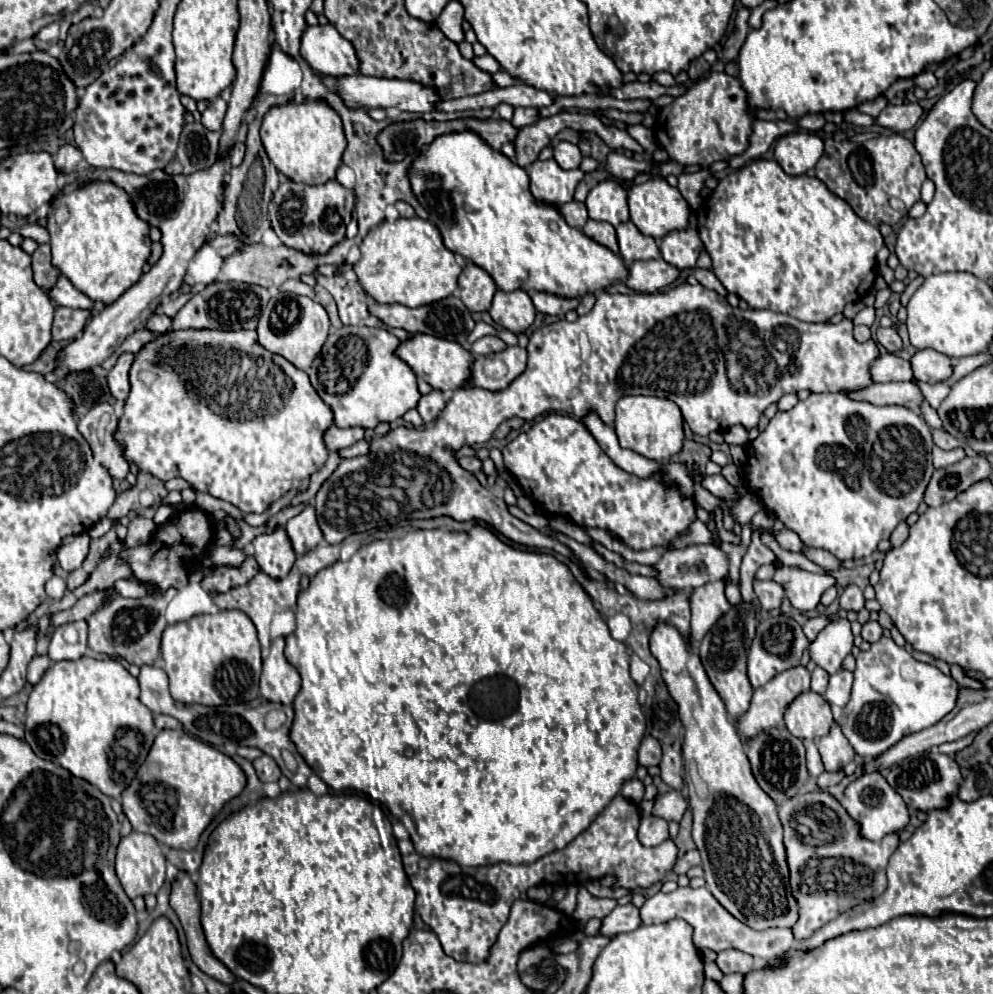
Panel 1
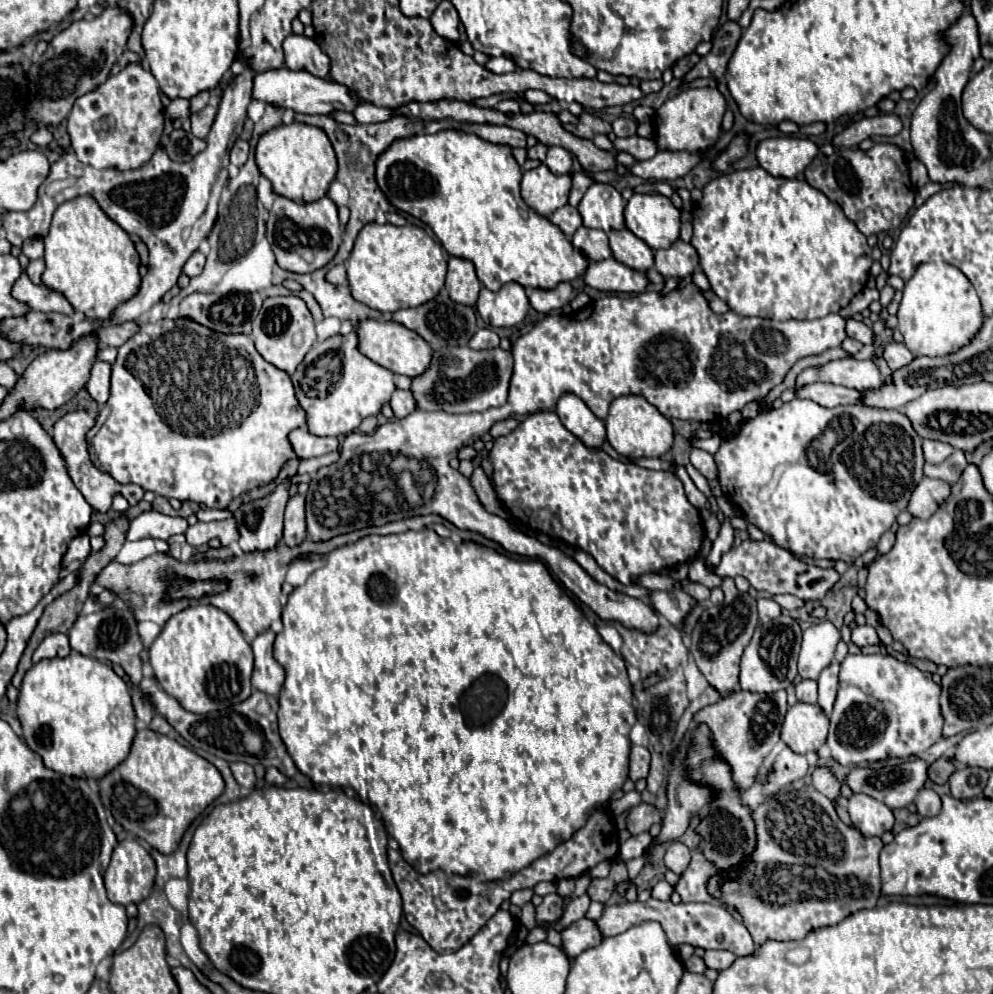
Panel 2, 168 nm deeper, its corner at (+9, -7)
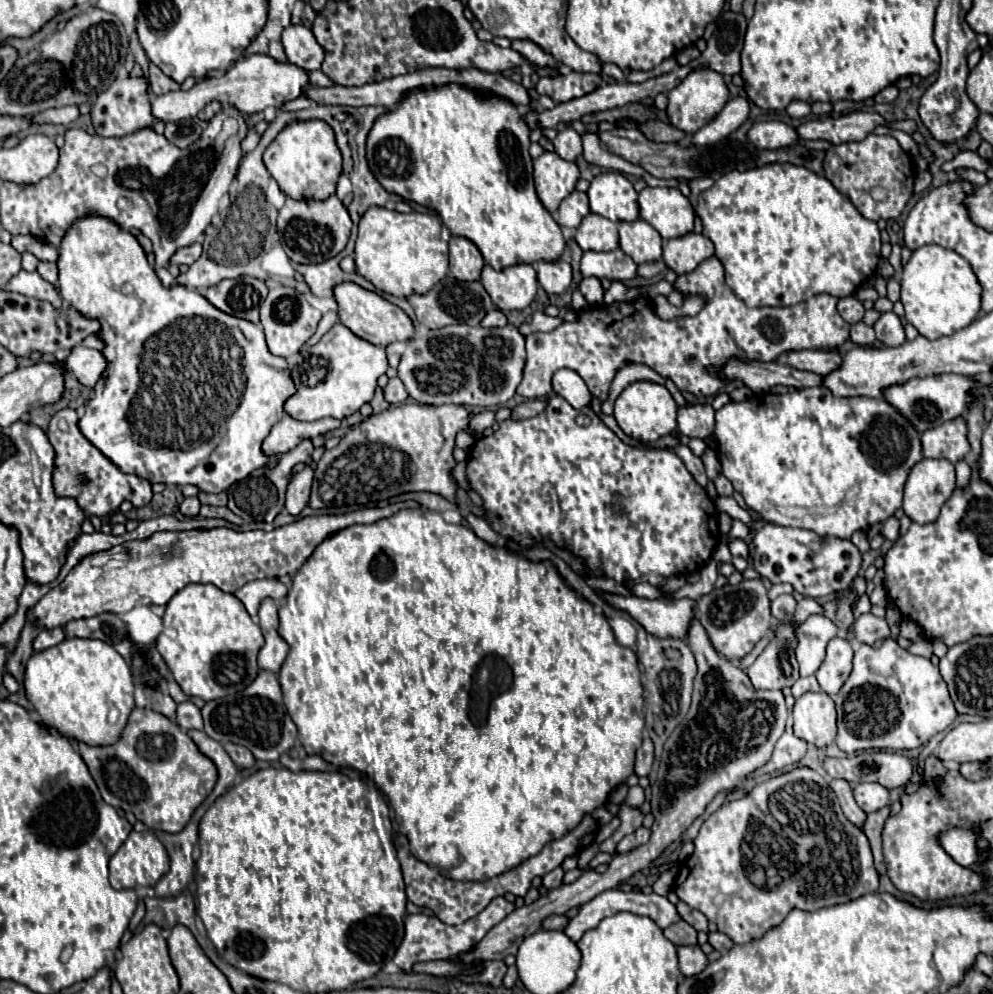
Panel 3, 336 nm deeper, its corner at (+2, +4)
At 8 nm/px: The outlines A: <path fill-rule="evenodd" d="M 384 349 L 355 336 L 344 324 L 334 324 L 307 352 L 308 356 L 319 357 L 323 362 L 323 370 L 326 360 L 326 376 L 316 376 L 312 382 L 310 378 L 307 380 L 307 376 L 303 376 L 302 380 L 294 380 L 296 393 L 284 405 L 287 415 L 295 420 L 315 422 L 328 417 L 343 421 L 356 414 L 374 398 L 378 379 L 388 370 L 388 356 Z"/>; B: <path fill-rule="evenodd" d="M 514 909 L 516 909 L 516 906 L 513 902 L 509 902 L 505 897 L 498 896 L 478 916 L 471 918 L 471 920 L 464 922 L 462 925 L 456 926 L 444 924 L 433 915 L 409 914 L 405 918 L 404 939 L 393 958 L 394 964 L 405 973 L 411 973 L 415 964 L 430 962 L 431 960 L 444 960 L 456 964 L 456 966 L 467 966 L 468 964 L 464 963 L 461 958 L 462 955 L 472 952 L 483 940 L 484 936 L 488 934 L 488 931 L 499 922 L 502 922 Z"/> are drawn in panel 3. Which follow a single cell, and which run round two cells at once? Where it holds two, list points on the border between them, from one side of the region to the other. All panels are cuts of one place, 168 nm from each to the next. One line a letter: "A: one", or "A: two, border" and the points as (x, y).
A: one
B: one

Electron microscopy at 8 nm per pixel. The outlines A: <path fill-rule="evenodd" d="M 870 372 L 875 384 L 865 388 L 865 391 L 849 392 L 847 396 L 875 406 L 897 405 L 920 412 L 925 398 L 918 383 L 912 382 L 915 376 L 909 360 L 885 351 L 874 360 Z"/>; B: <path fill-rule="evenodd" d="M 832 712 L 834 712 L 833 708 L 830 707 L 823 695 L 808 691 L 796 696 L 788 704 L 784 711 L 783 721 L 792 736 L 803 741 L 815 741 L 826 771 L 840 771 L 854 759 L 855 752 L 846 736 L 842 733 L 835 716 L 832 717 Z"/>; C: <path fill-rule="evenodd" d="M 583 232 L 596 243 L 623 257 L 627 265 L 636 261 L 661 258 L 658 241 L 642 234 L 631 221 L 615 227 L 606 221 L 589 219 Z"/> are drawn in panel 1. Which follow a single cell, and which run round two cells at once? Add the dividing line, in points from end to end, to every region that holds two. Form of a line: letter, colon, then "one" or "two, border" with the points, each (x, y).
A: two, border (911, 382), (887, 381), (875, 383)
B: two, border (836, 720), (824, 735), (814, 740)
C: two, border (615, 227), (616, 241), (621, 255)

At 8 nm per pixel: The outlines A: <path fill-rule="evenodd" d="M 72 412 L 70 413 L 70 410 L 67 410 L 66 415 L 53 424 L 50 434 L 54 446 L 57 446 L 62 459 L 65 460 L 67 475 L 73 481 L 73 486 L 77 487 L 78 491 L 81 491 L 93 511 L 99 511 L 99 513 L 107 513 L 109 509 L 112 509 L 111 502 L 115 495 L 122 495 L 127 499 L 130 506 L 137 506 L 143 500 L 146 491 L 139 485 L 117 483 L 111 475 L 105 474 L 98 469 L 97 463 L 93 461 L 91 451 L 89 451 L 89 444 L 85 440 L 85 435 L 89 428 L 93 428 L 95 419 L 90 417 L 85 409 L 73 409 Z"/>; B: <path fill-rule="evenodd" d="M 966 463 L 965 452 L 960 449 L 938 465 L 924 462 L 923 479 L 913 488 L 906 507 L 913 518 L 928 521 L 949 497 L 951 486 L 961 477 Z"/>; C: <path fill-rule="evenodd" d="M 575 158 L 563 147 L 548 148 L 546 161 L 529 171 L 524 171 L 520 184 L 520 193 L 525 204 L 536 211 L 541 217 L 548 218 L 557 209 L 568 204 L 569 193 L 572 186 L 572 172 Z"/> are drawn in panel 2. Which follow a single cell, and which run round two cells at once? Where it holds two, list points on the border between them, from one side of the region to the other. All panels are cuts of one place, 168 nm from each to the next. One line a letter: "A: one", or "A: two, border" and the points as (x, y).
A: one
B: two, border (924, 476), (944, 480), (950, 486)
C: two, border (542, 163), (553, 172), (571, 174)

